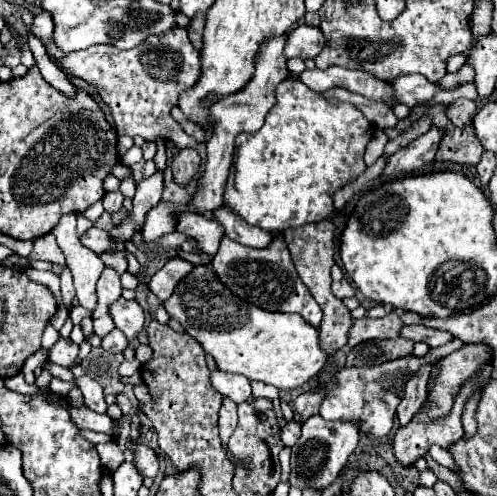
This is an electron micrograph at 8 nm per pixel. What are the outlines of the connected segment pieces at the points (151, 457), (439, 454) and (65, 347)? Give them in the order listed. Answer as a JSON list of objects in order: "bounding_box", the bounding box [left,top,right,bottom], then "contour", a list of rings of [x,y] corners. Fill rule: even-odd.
[{"bounding_box":[134,443,160,479],"contour":[[[140,443],[136,447],[136,451],[134,451],[134,465],[144,477],[150,477],[150,479],[154,479],[158,475],[158,471],[160,471],[158,455],[150,447],[146,447],[144,443]]]},{"bounding_box":[429,445,458,472],"contour":[[[433,445],[429,450],[429,454],[435,461],[438,461],[438,463],[440,463],[442,466],[447,467],[455,472],[458,471],[458,468],[456,467],[454,460],[452,459],[450,454],[442,449],[440,446]]]},{"bounding_box":[50,339,80,367],"contour":[[[60,339],[50,351],[50,361],[62,367],[74,367],[78,359],[78,351],[80,351],[80,345],[72,343],[70,339]]]}]

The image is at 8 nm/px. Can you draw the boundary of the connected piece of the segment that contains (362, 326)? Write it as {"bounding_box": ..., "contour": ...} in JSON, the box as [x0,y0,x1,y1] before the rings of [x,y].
{"bounding_box":[350,311,402,347],"contour":[[[390,311],[382,319],[356,319],[354,329],[350,331],[350,347],[356,347],[362,341],[374,341],[374,339],[398,339],[402,331],[402,315],[400,311]]]}

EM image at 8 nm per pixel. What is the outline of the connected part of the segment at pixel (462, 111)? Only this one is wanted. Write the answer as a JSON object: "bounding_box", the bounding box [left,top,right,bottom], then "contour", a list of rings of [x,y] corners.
{"bounding_box":[448,99,478,129],"contour":[[[456,99],[450,107],[448,107],[448,113],[454,121],[454,125],[458,129],[466,129],[472,125],[472,117],[476,115],[478,107],[474,101],[468,101],[468,99]]]}

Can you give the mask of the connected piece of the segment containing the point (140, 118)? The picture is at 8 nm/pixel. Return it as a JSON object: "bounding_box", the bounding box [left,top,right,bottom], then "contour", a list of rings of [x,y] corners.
{"bounding_box":[58,27,202,147],"contour":[[[178,27],[174,33],[154,39],[148,37],[148,41],[130,51],[120,51],[114,45],[94,45],[84,51],[72,51],[58,61],[72,77],[80,77],[98,89],[102,101],[112,109],[114,125],[120,135],[140,135],[146,141],[164,137],[176,147],[196,145],[196,141],[186,135],[180,123],[170,115],[172,107],[178,105],[180,93],[192,89],[202,75],[200,53],[188,41],[186,29]]]}

